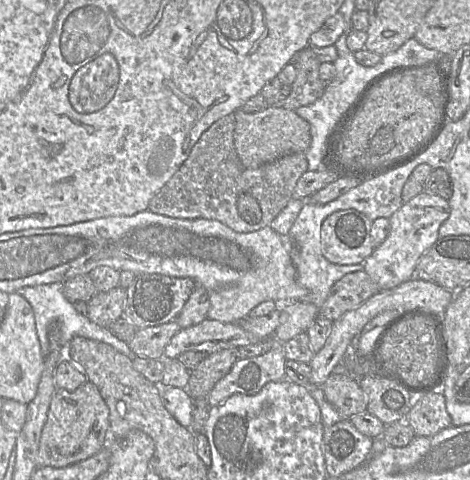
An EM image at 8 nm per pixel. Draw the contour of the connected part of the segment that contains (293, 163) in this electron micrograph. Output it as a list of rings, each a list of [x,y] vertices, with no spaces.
[[[235,115],[214,122],[202,133],[181,167],[152,197],[148,211],[172,218],[217,220],[238,233],[270,226],[292,198],[299,178],[308,171],[305,152],[293,153],[260,165],[244,167],[235,151]]]

